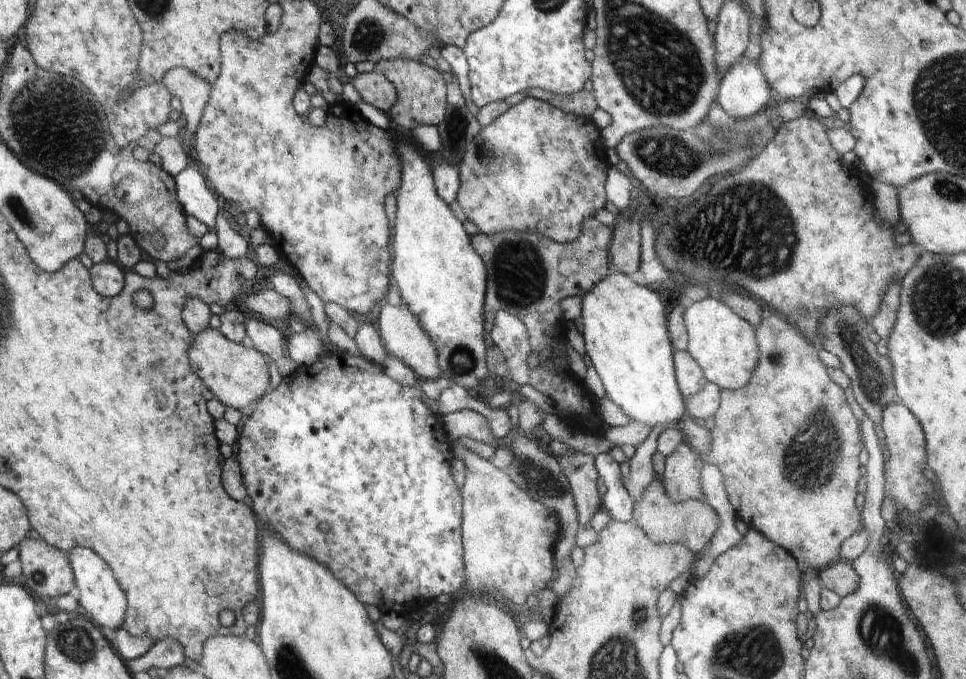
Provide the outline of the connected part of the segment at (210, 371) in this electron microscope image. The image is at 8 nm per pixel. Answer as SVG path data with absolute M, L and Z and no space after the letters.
M208 327L199 335L192 336L189 359L191 369L225 407L248 411L268 388L268 358L255 348L246 348L242 343L228 340L216 329Z

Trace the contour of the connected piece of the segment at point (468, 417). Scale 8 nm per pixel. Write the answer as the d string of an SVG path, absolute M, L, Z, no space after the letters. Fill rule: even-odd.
M463 410L441 416L441 418L448 435L453 438L466 436L478 440L478 442L484 442L492 446L497 445L497 438L494 433L490 432L489 422L483 414Z

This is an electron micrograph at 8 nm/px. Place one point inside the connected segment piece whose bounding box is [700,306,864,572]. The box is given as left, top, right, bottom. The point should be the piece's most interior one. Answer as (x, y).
(787, 444)

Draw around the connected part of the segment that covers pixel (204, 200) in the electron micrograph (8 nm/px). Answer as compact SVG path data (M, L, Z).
M192 163L174 177L178 200L186 215L192 215L208 227L199 245L202 250L215 250L218 245L216 234L217 214L222 210L218 198L206 185L206 178L201 169Z

